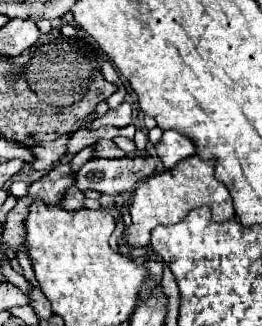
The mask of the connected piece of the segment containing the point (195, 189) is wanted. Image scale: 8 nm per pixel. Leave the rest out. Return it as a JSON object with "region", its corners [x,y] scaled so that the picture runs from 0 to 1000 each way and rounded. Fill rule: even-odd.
{"region":[[[752,475],[691,494],[676,512],[637,518],[622,531],[584,531],[561,555],[531,561],[500,604],[492,604],[492,653],[500,653],[500,690],[477,709],[477,739],[500,764],[515,758],[561,758],[584,696],[599,690],[653,690],[691,678],[729,641],[752,641],[767,629],[805,635],[813,678],[874,678],[897,666],[882,598],[866,574],[813,543],[813,494],[767,494]],[[622,629],[645,629],[637,647]]]}

